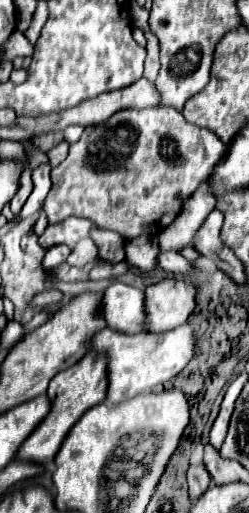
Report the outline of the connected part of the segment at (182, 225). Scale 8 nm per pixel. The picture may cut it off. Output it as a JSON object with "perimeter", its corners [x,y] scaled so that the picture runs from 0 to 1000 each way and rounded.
{"perimeter":[[[823,351],[783,370],[783,378],[751,386],[751,394],[735,398],[735,409],[719,413],[719,425],[703,425],[703,433],[639,456],[647,487],[655,491],[719,487],[775,476],[775,464],[799,441],[815,441],[831,417],[847,417],[855,409],[863,409],[863,382],[839,370],[839,351]]]}

